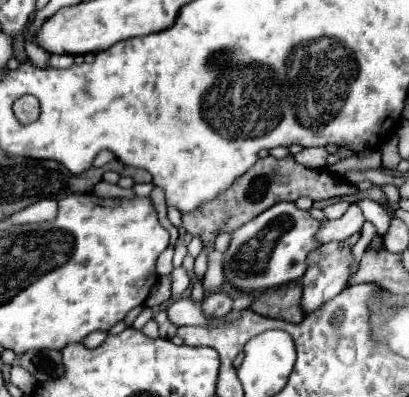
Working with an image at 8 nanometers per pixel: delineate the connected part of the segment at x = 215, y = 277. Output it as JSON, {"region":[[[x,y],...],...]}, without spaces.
{"region":[[[211,253],[211,255],[209,255],[209,271],[207,271],[205,277],[203,277],[205,297],[211,297],[211,295],[219,293],[223,281],[225,281],[225,277],[223,277],[223,271],[221,271],[221,255]]]}

